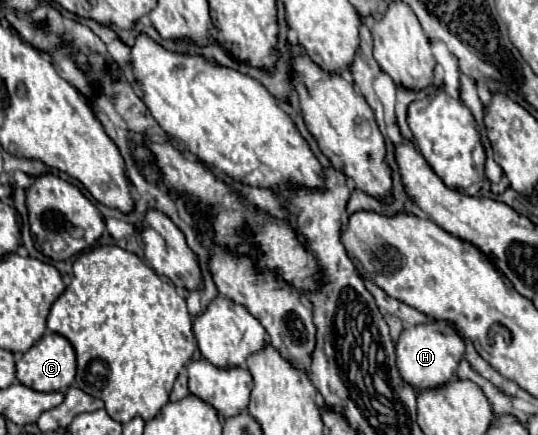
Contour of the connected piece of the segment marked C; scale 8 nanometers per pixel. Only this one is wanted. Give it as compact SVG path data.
M47 332L41 340L37 340L25 354L17 358L17 378L21 384L37 390L37 392L57 392L71 386L75 380L75 350L71 342L55 332Z

